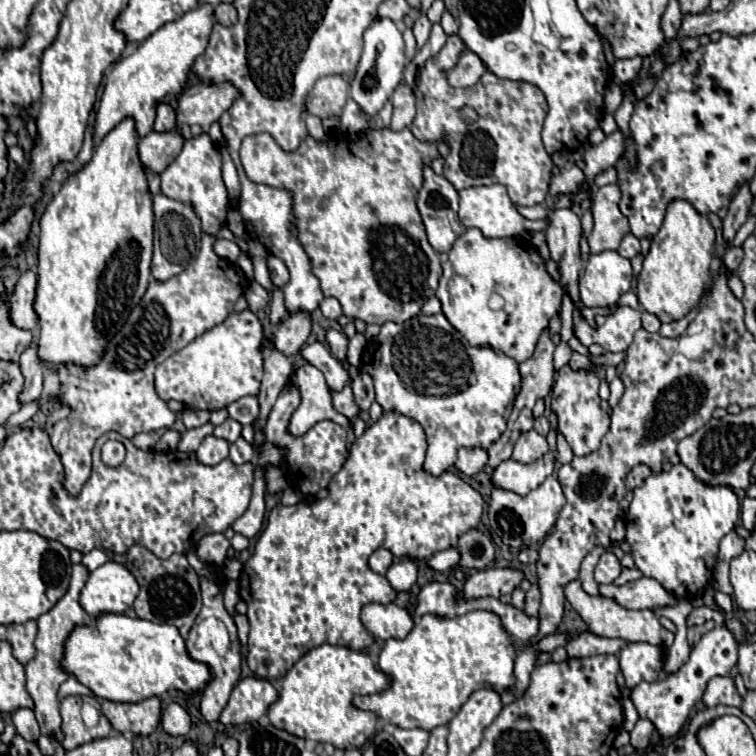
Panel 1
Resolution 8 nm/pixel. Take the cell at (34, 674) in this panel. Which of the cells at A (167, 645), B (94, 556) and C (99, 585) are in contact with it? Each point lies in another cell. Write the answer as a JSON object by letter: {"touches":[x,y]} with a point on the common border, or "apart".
{"A":{"touches":[65,641]},"B":{"touches":[85,566]},"C":{"touches":[79,599]}}

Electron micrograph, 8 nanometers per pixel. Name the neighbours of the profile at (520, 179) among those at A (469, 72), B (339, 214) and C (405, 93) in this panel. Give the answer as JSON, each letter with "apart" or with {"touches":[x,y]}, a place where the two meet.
{"A":{"touches":[461,87]},"B":{"touches":[420,138]},"C":{"touches":[415,106]}}

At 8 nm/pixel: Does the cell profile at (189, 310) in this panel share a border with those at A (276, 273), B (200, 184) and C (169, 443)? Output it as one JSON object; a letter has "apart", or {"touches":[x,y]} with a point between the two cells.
{"A":"apart","B":{"touches":[209,234]},"C":{"touches":[167,429]}}

